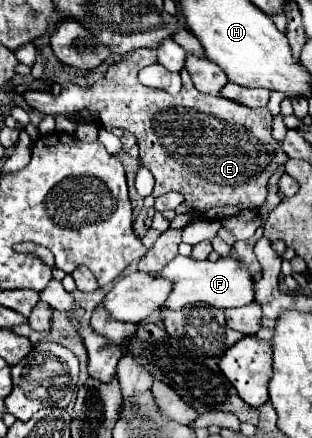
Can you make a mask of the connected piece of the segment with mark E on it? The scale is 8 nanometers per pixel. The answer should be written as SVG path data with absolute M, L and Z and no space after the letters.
M128 55L122 61L108 67L104 79L96 81L90 87L80 87L74 83L64 83L60 95L52 95L50 91L28 91L24 95L32 109L42 115L64 115L76 119L84 113L90 113L96 125L104 127L123 127L136 135L140 143L140 159L142 165L154 175L154 197L160 197L168 191L178 191L184 195L186 211L192 213L192 221L207 219L206 217L226 217L236 215L244 209L258 211L266 201L266 185L272 173L276 173L278 165L284 165L290 157L284 153L282 143L272 137L272 113L262 109L250 109L240 103L232 103L224 97L212 97L196 91L192 77L188 71L182 71L182 91L178 95L168 95L166 91L148 89L138 81L138 55Z

